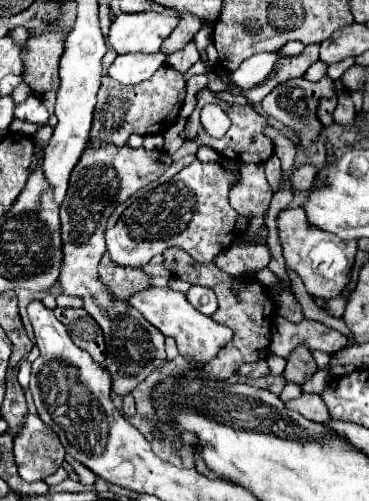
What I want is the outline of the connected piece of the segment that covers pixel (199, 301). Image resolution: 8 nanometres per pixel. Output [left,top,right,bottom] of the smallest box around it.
[185,287,217,315]

